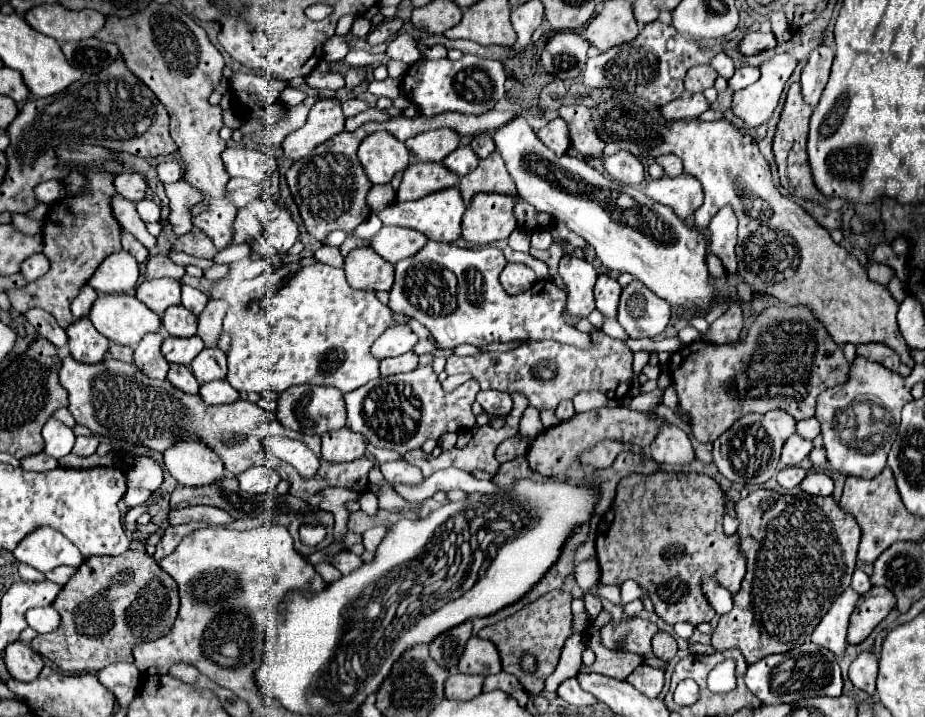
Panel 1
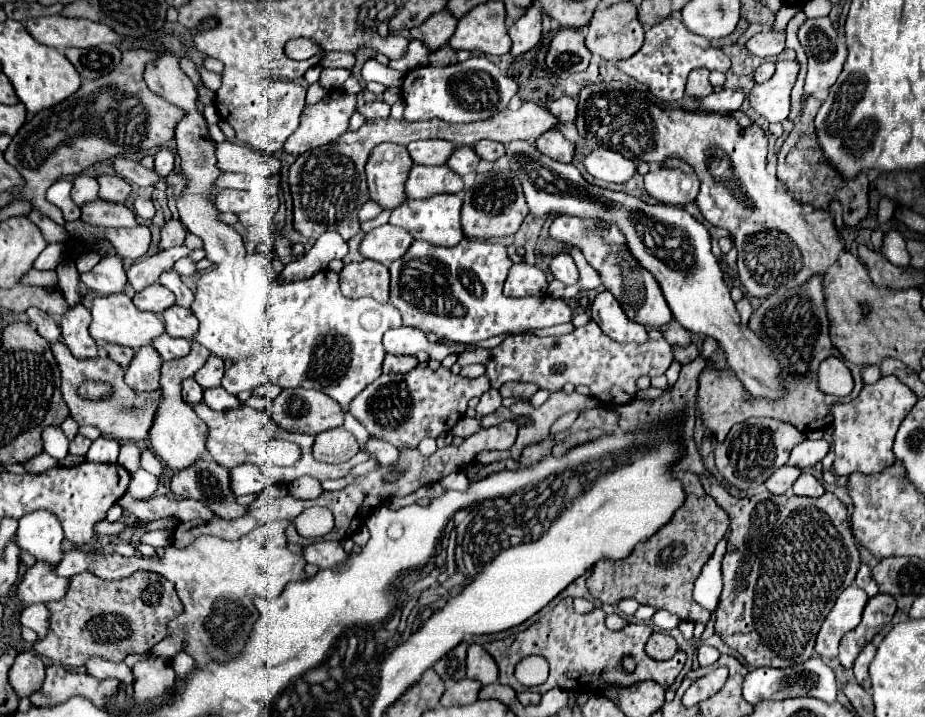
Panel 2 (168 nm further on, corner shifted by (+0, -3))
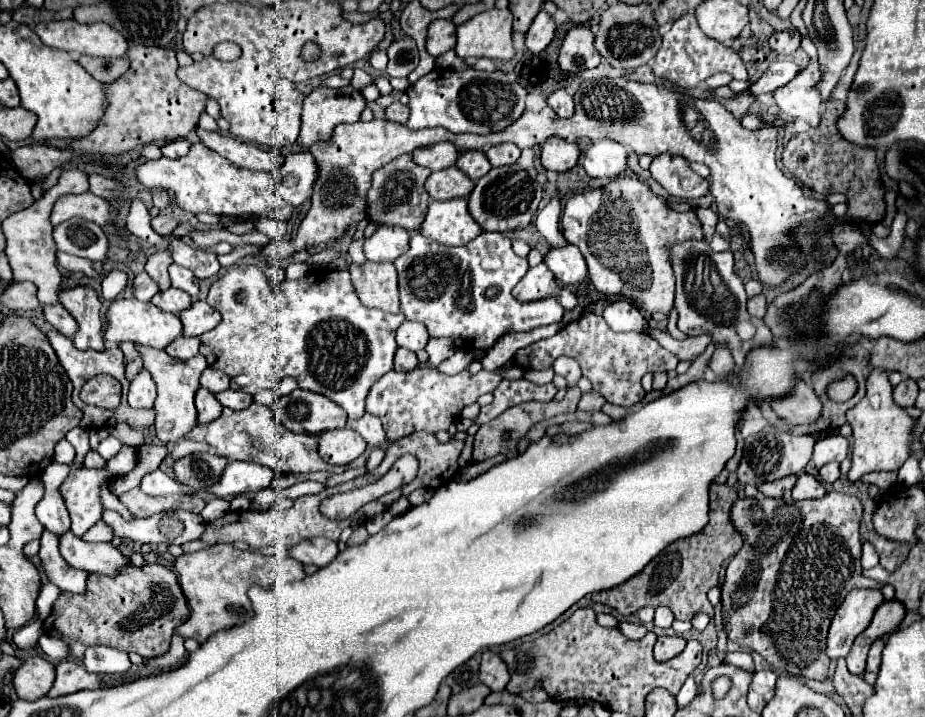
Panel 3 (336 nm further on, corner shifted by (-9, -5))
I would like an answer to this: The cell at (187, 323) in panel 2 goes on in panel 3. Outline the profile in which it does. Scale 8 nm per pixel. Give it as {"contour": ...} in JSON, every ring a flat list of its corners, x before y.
{"contour":[[198,300,190,308,180,312,180,320,184,326,184,336,202,336,204,332,220,324,220,312,208,306,204,300]]}

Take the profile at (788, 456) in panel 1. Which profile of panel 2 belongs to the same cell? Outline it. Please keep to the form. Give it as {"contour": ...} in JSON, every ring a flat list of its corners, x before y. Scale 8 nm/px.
{"contour":[[803,440,801,444,797,444,791,450,791,456,789,456,787,464,797,466,797,468,815,466,817,462,823,460,827,450,829,450,829,444,825,440]]}

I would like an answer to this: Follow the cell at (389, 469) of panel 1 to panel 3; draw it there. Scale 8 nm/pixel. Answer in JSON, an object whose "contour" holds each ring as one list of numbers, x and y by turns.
{"contour":[[364,412,362,418,356,420,348,420,348,424,352,430,356,430,366,442,368,448,376,448,376,446,386,446,386,436,382,430,382,424,376,416,372,416,370,412]]}

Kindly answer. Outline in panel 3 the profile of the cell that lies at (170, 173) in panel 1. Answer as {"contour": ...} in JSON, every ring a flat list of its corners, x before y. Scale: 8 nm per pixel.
{"contour":[[174,140,174,142,164,144,160,150,162,150,164,156,176,160,176,158,182,158,182,156,188,154,188,150,190,150,190,142,188,142,188,140]]}

